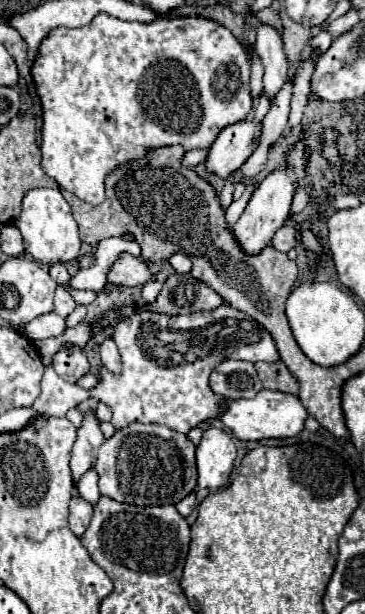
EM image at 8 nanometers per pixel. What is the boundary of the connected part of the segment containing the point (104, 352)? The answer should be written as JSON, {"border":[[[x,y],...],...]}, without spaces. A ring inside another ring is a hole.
{"border":[[[106,338],[104,344],[100,344],[100,356],[102,356],[102,364],[108,372],[118,374],[122,370],[122,360],[120,360],[120,352],[114,344],[112,338]]]}

